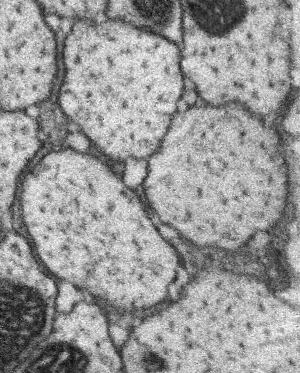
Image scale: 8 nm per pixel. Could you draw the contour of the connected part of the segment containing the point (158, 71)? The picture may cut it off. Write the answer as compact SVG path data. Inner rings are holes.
M76 20L72 34L66 36L62 50L62 64L66 68L66 76L60 88L58 104L72 122L80 124L82 132L110 160L124 162L126 158L146 158L156 152L164 134L168 132L172 116L178 108L178 98L184 90L184 78L178 64L180 50L174 42L168 42L158 34L134 28L128 22L94 24L94 32L90 30L92 28L88 22Z

